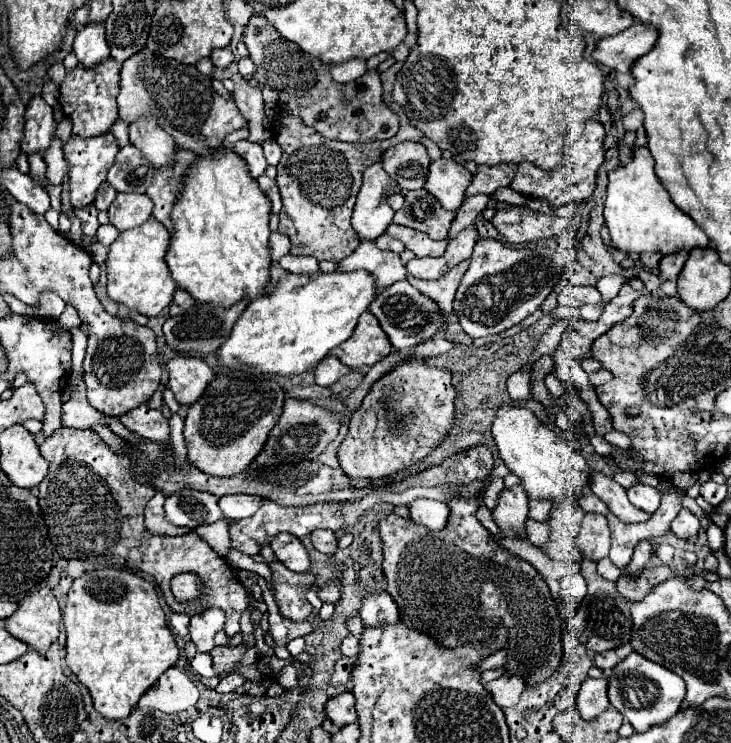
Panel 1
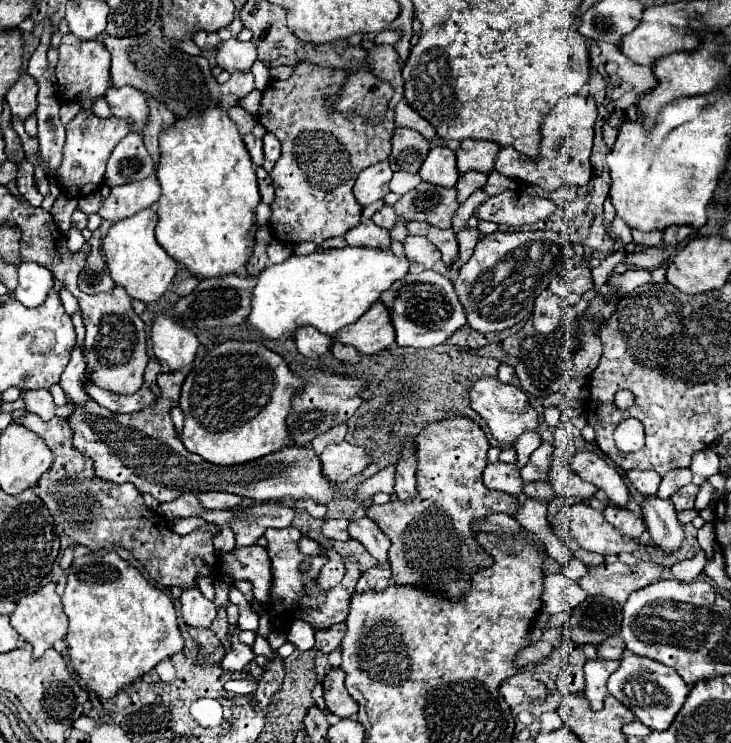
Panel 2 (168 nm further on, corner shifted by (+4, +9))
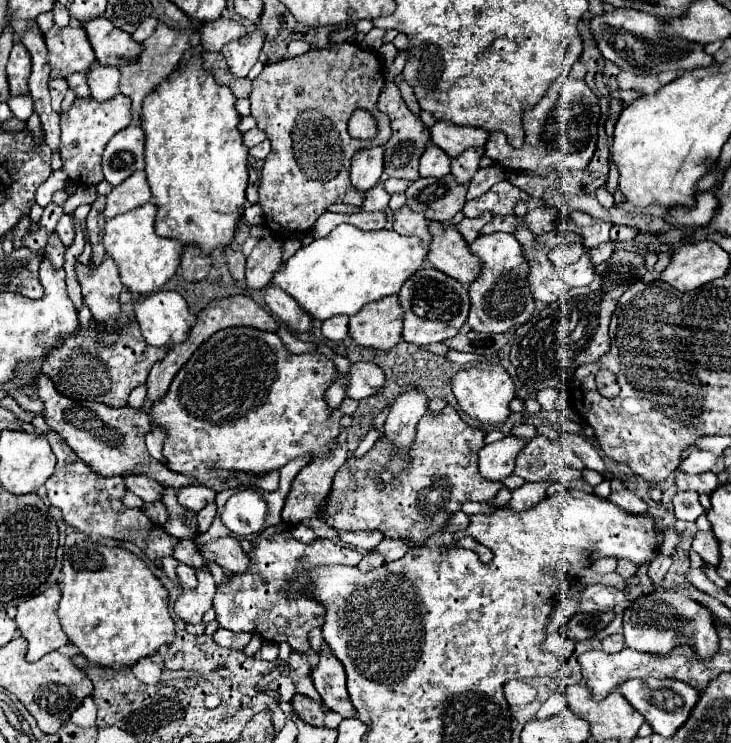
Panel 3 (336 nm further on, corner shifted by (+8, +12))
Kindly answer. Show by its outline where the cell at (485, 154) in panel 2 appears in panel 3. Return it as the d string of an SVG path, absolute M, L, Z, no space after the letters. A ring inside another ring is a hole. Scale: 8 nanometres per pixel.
M438 120L430 128L432 142L440 146L450 158L456 158L468 148L482 148L488 140L488 132L472 126L456 126L448 120Z

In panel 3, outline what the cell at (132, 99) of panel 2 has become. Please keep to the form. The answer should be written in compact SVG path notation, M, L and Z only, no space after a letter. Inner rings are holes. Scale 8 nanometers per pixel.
M94 62L90 66L90 70L86 72L86 80L92 92L92 98L96 98L98 102L110 100L112 96L116 96L118 90L118 80L120 80L120 72L116 66L104 66Z

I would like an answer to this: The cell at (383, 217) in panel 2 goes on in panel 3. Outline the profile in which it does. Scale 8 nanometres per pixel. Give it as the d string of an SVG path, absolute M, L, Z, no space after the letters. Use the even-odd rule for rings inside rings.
M376 184L374 188L370 188L366 192L366 200L362 204L362 210L366 210L366 212L380 210L382 212L388 206L388 202L390 202L390 194L382 188L382 184Z

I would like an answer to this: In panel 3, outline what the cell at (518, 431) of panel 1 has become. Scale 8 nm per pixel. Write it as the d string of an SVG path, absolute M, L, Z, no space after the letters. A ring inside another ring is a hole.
M498 360L476 362L452 376L452 392L460 408L482 424L500 424L510 416L508 404L514 400L514 380Z

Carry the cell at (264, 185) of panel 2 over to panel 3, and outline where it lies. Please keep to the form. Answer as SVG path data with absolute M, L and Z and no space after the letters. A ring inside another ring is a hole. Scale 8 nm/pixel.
M252 166L248 170L248 174L250 174L250 180L248 180L248 188L246 188L246 200L248 200L248 204L256 204L258 202L258 176Z

